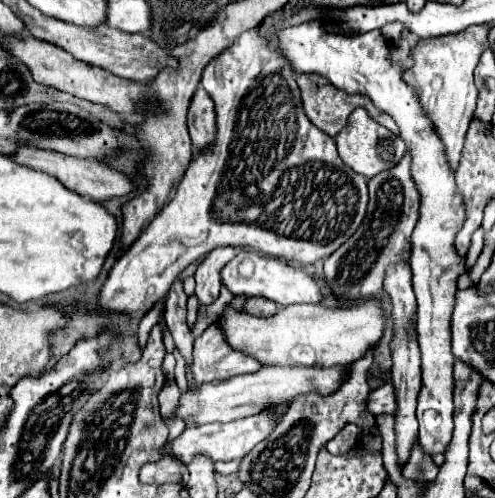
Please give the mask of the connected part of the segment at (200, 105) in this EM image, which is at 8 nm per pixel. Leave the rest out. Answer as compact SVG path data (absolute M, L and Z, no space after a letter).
M197 86L193 94L189 114L187 114L187 126L195 150L211 144L215 136L215 108L211 96L201 86Z

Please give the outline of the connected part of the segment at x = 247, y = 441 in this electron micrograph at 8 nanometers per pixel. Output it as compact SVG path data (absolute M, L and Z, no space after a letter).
M263 412L257 416L233 420L229 424L203 424L203 426L187 426L181 436L177 436L173 442L165 442L161 448L163 456L169 456L181 464L191 464L195 456L209 456L211 462L231 462L231 460L241 460L251 452L255 444L259 444L263 438L271 434L275 424L281 418Z

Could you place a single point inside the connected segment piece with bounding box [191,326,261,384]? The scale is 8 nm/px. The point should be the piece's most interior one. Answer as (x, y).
(212, 359)

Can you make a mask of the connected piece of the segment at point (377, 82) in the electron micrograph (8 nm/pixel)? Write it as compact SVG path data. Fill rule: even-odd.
M309 20L309 22L303 22L299 26L291 26L291 28L283 30L277 38L277 50L289 62L293 72L297 72L297 74L301 74L301 72L319 74L343 92L367 94L379 110L389 112L393 116L393 120L399 126L399 132L401 132L403 140L409 144L409 150L411 150L411 156L413 156L413 180L415 180L415 184L419 188L419 194L421 194L419 222L417 222L417 228L413 230L413 238L411 238L413 250L411 250L411 260L409 260L409 266L411 266L411 272L413 272L413 290L415 290L417 304L419 304L417 334L419 334L421 372L423 372L423 376L421 376L423 386L421 386L421 392L419 392L419 398L417 398L419 444L427 454L435 454L435 452L445 452L445 448L451 440L451 432L453 432L453 362L455 362L455 356L451 352L449 318L451 318L453 296L455 296L455 290L457 290L457 276L465 272L465 258L457 256L457 252L453 248L453 236L463 226L465 212L463 212L463 200L459 200L459 192L455 188L453 172L447 168L447 162L445 162L443 144L441 144L441 140L437 140L433 124L425 116L425 112L421 110L413 88L409 88L403 82L403 78L401 78L403 66L401 64L393 66L387 60L389 48L391 48L391 44L381 36L379 30L345 36L345 34L335 34L335 32L327 30L325 20Z

